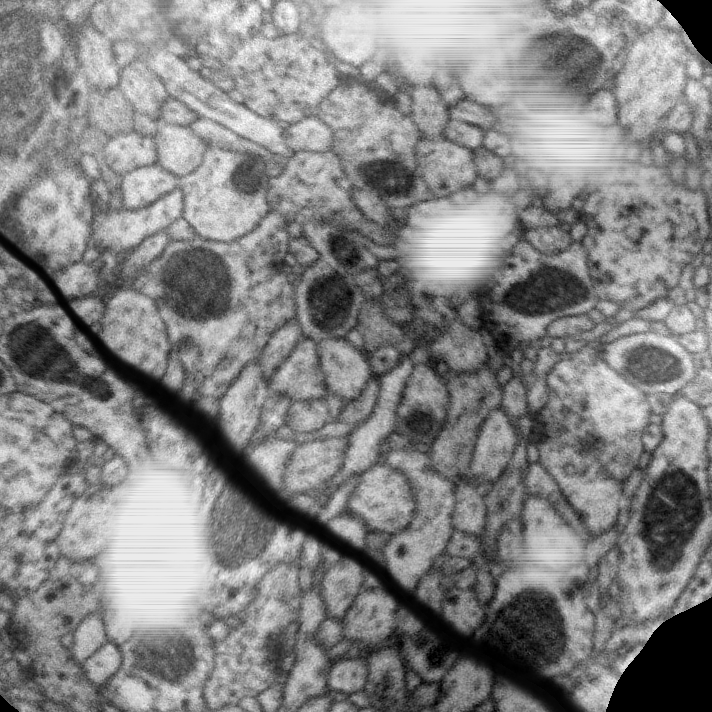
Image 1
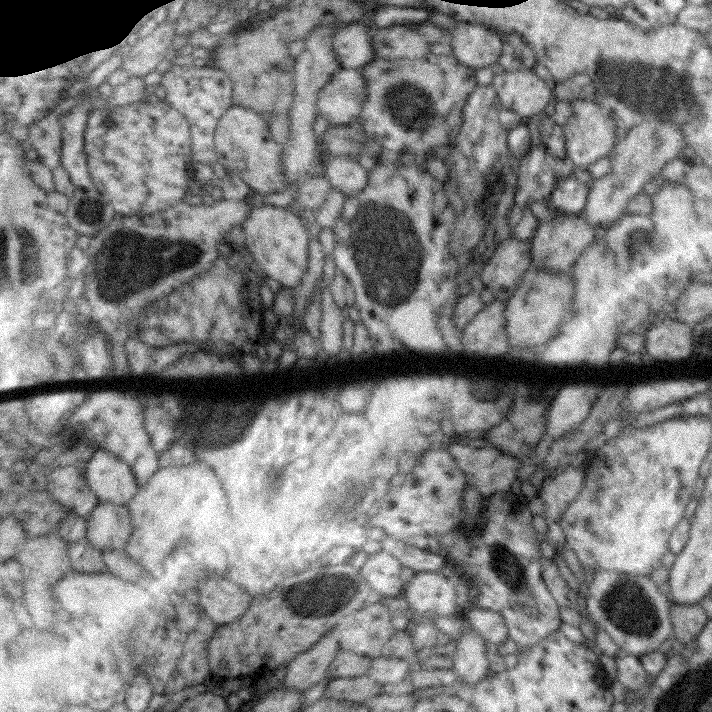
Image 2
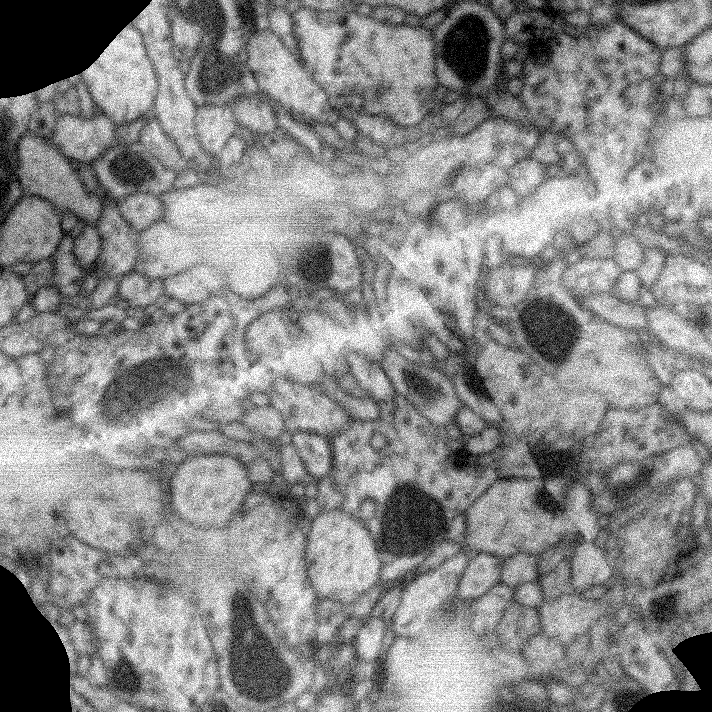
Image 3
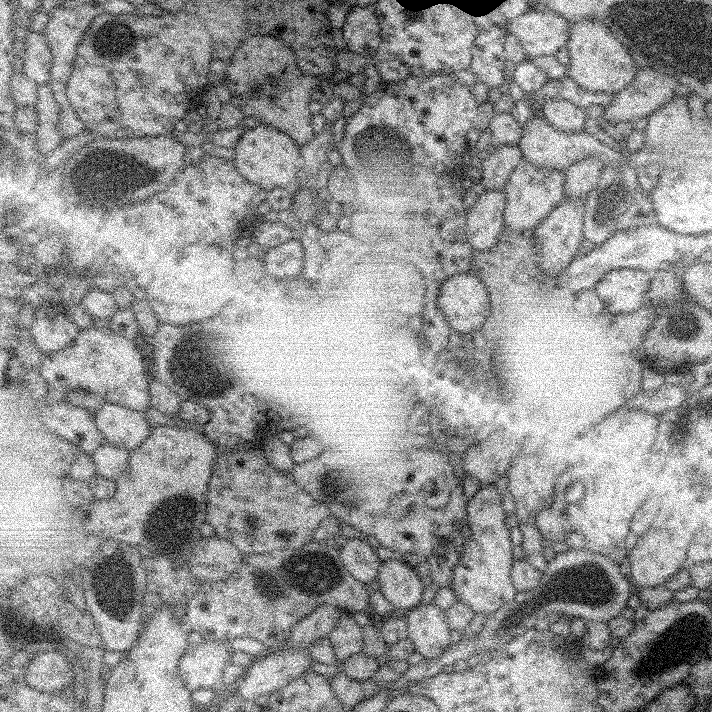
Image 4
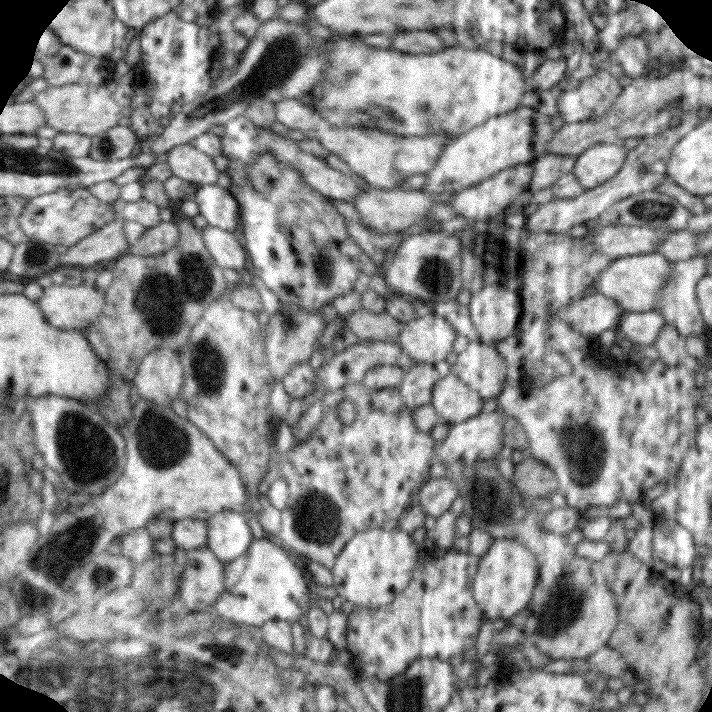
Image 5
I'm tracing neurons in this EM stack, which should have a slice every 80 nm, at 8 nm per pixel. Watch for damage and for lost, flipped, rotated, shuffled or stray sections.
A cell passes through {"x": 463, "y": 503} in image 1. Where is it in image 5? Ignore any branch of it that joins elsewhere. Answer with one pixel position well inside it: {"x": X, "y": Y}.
{"x": 550, "y": 167}

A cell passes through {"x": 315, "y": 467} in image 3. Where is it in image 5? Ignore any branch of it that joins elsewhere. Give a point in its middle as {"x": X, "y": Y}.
{"x": 434, "y": 497}

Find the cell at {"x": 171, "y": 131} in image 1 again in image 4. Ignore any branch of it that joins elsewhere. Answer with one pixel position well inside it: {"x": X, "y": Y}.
{"x": 111, "y": 461}

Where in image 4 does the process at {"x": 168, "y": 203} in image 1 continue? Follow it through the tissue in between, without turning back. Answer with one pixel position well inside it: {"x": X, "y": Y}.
{"x": 101, "y": 361}

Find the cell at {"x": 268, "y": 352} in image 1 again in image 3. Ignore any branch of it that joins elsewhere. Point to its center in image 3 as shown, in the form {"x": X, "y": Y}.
{"x": 352, "y": 405}

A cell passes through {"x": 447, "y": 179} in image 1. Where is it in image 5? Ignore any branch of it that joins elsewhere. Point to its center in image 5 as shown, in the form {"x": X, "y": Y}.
{"x": 145, "y": 212}

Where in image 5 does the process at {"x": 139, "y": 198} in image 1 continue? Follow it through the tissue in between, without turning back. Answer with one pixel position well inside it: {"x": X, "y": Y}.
{"x": 230, "y": 531}

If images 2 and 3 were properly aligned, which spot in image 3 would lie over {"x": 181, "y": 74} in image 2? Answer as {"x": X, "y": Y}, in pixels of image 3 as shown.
{"x": 59, "y": 592}

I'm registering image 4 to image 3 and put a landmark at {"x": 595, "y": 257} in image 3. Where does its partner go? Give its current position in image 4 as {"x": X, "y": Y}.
{"x": 362, "y": 638}

